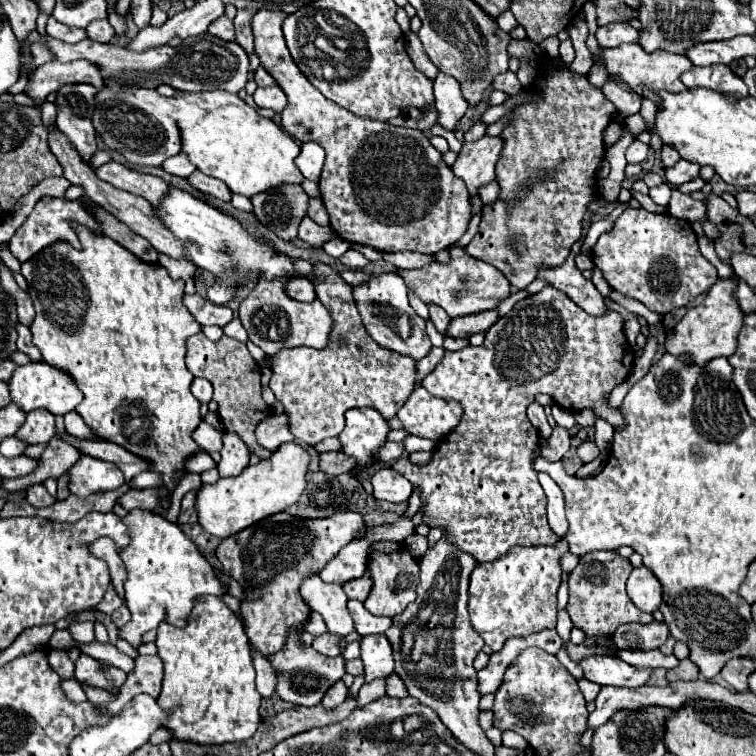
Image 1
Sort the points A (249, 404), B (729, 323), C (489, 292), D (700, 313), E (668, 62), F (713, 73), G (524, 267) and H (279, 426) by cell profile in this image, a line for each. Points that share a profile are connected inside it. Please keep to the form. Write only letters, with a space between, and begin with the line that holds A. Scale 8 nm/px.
A
B D
C
E
F
G
H

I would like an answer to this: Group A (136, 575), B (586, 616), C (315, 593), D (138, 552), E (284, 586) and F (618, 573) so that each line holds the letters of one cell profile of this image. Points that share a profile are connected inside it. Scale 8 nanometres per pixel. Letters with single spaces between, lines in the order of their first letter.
A D
B F
C
E

